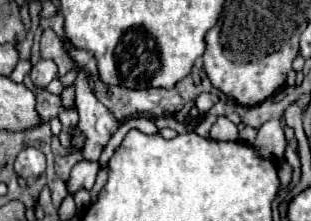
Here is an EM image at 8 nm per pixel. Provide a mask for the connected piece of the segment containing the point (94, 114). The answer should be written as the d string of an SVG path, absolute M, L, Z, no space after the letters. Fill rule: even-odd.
M79 72L79 76L75 78L75 86L77 86L75 104L79 112L79 130L83 132L83 142L85 142L81 154L85 160L99 160L99 154L103 152L113 130L117 130L121 124L93 96L83 72Z

